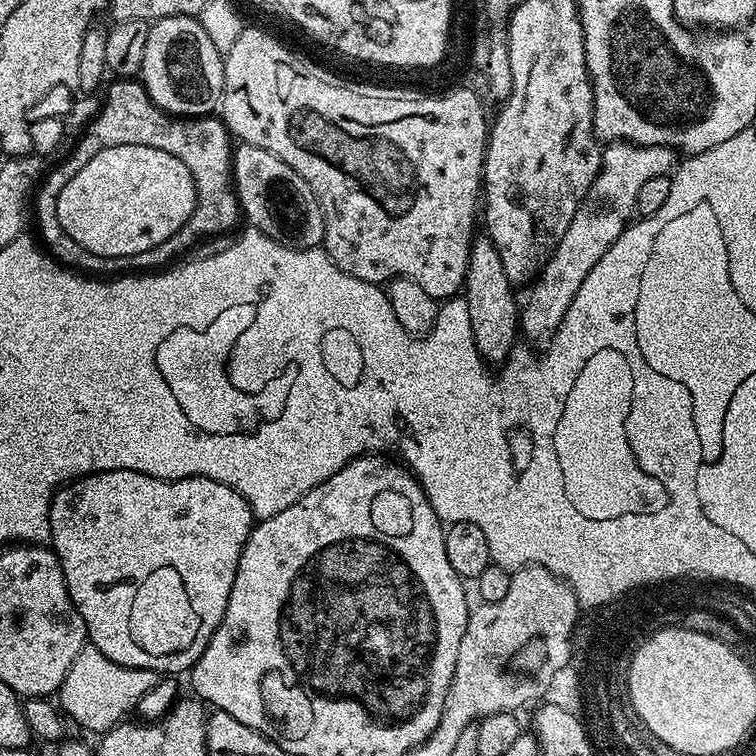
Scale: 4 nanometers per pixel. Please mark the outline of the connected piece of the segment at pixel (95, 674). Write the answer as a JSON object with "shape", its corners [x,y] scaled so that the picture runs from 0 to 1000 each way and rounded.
{"shape":[[[116,849],[108,860],[103,860],[103,870],[98,870],[87,897],[79,903],[77,931],[91,954],[102,952],[108,962],[126,971],[136,971],[160,956],[168,948],[164,946],[179,938],[188,918],[201,913],[213,899],[213,890],[204,886],[168,884],[156,876],[146,876],[135,860]]]}

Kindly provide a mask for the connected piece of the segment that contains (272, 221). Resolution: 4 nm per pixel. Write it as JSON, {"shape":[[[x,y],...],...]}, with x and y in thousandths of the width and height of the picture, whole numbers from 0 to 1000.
{"shape":[[[319,189],[307,209],[307,237],[321,290],[380,328],[415,328],[429,316],[429,284],[399,234],[357,198]]]}

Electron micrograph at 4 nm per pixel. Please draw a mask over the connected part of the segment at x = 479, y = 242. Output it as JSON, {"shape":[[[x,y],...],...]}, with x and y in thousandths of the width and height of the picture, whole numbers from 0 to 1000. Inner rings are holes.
{"shape":[[[643,310],[631,311],[626,316],[622,341],[618,347],[618,368],[614,370],[611,384],[611,396],[618,401],[618,415],[622,419],[628,460],[642,480],[653,484],[668,480],[681,459],[683,444],[685,447],[688,405],[685,394],[683,397],[677,386],[680,378],[669,362],[659,331]]]}

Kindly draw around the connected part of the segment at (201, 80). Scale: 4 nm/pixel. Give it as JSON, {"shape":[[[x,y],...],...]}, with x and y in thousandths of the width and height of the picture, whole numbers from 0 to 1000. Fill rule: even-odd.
{"shape":[[[261,22],[214,24],[197,40],[185,101],[198,130],[218,148],[239,156],[263,156],[276,152],[296,124],[296,75],[278,56]]]}

